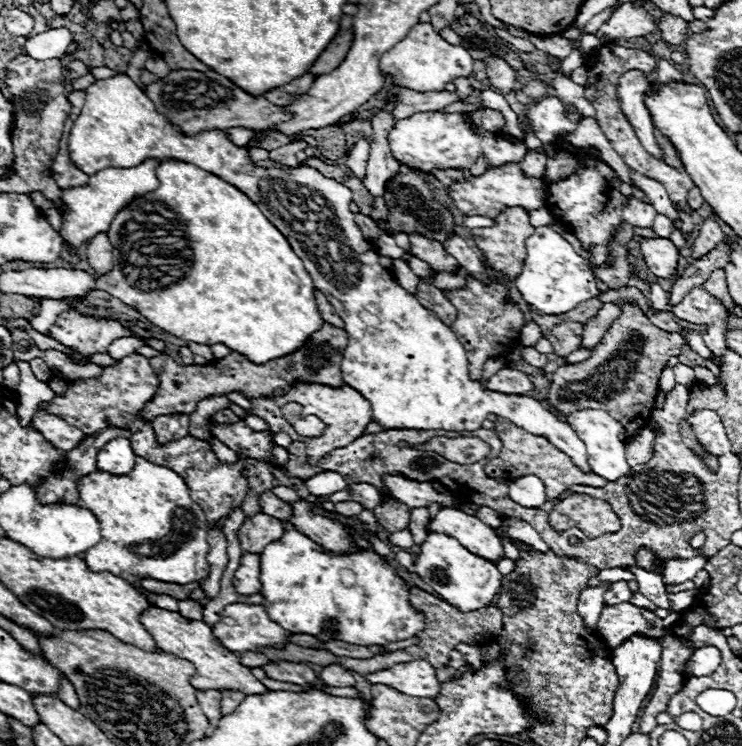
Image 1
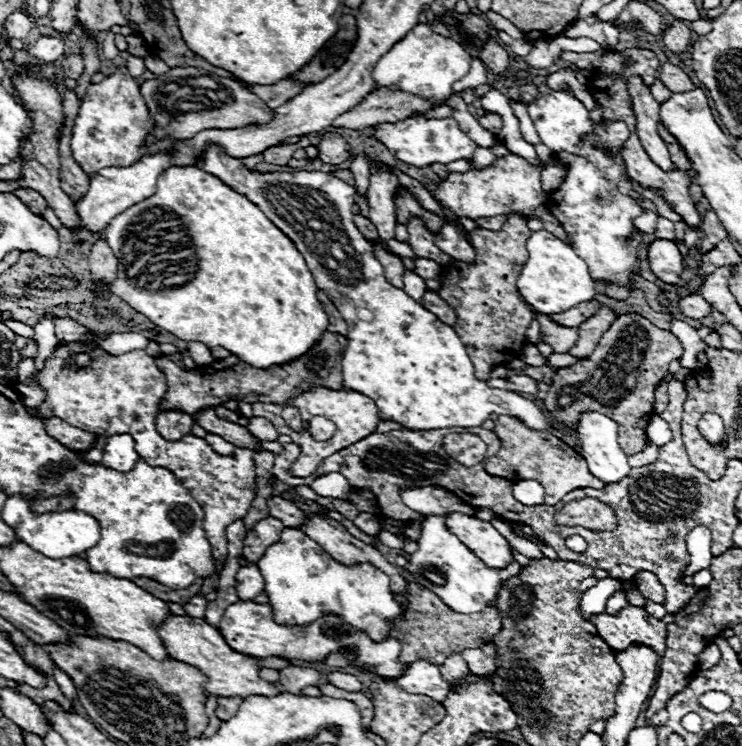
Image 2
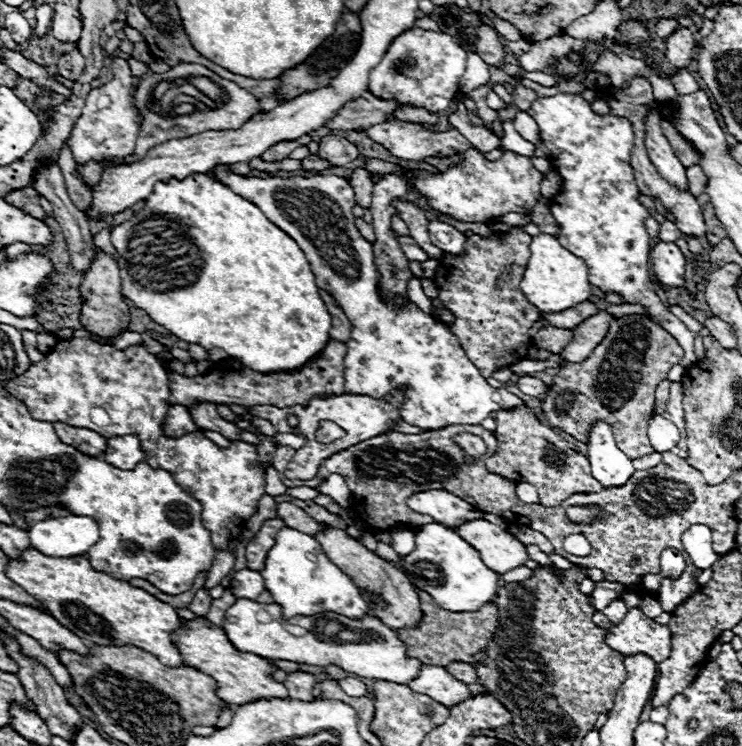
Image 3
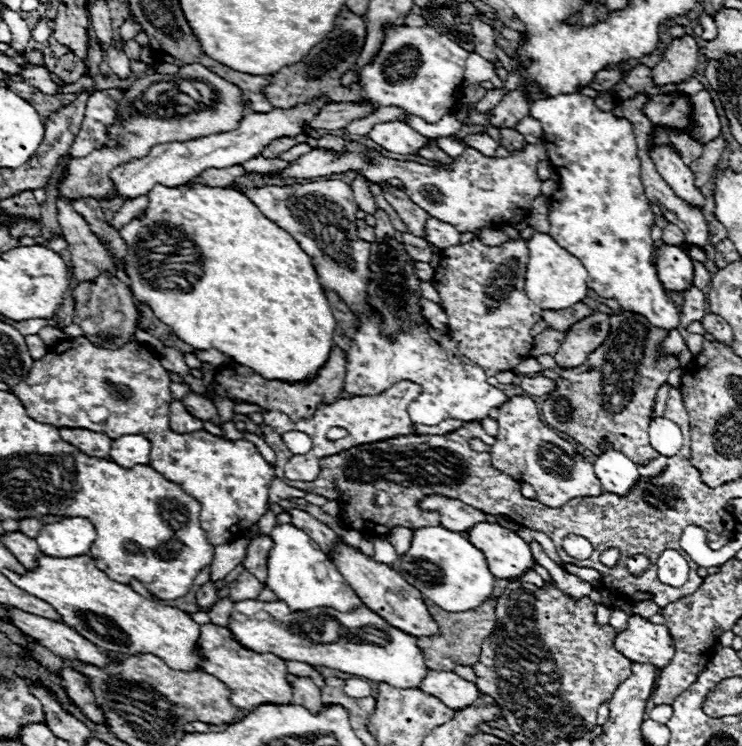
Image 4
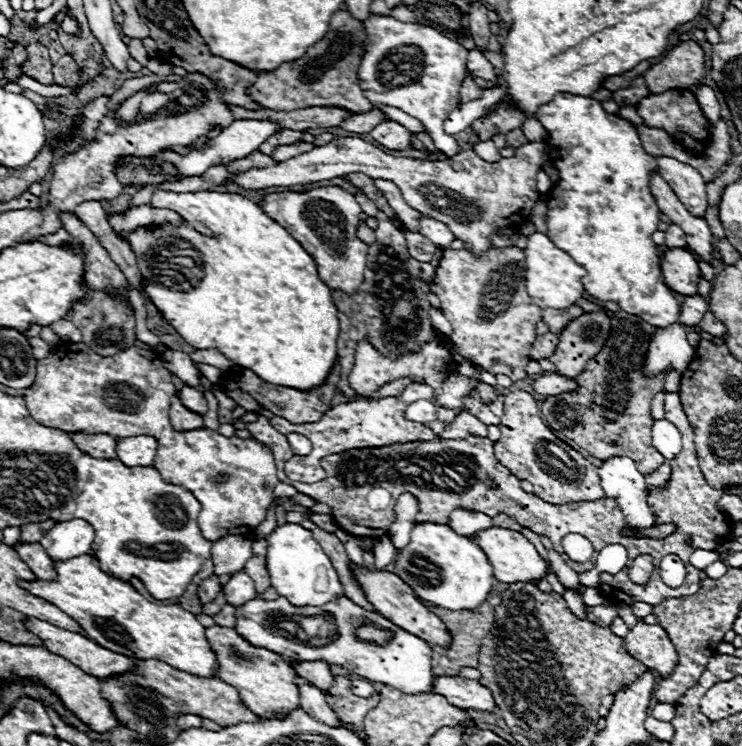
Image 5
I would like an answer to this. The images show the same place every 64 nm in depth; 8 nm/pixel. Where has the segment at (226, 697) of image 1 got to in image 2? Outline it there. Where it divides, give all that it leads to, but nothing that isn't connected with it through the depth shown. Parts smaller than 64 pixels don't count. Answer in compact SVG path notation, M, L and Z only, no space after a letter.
M220 698L218 700L218 710L216 710L216 714L218 714L218 718L220 720L228 720L228 718L232 718L236 712L238 712L238 708L240 708L240 704L242 704L242 698Z

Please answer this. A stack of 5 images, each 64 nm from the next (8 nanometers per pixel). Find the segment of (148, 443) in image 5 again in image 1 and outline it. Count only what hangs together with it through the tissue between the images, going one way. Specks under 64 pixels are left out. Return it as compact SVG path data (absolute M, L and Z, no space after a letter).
M114 438L110 440L100 452L96 468L102 472L110 472L114 476L124 476L134 468L134 450L128 438Z

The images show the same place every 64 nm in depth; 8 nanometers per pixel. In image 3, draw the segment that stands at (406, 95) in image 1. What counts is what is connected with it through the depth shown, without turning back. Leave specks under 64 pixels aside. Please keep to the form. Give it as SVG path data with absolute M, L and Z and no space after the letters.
M366 92L366 98L348 102L326 126L334 130L368 130L374 124L392 120L392 114L404 106L406 104L398 104L398 100L378 100L374 94Z

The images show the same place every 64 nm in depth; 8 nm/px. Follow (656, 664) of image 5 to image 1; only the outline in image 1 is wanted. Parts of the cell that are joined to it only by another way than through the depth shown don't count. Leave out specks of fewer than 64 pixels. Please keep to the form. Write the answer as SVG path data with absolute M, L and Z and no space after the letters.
M630 602L608 606L604 604L598 618L598 636L608 648L616 648L632 634L644 634L648 638L658 638L664 624L654 612L638 608Z

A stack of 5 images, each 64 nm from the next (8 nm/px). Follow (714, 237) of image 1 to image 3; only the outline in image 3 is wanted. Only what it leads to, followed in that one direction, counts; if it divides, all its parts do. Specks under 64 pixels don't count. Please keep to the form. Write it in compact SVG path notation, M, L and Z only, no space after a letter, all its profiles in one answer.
M706 204L704 208L702 208L702 212L704 212L704 220L706 220L706 232L708 234L714 234L716 238L726 238L726 232L724 232L724 226L716 220L716 214L714 214L714 210L712 210L712 206L710 204Z

